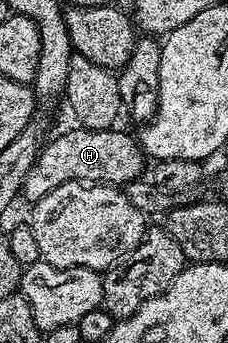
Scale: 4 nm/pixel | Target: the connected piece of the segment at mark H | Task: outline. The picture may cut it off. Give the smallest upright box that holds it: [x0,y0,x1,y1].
[22,126,145,205]

